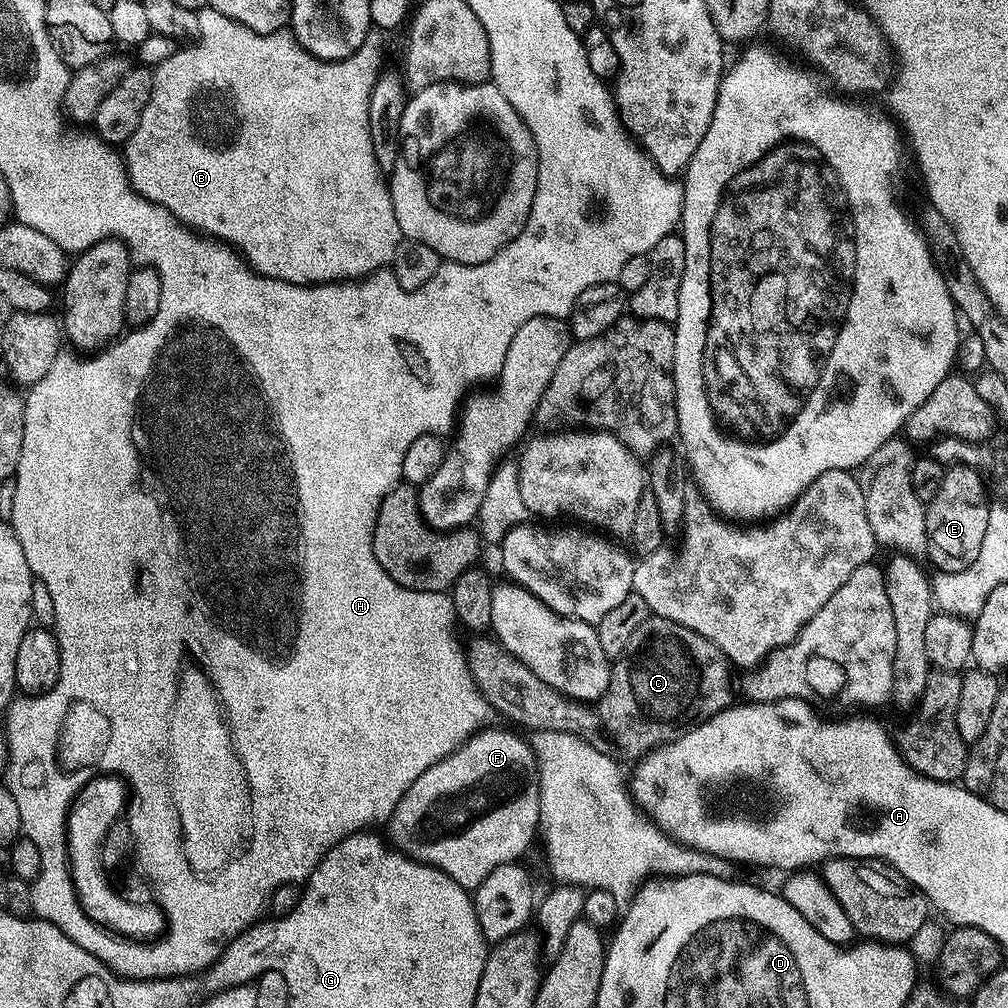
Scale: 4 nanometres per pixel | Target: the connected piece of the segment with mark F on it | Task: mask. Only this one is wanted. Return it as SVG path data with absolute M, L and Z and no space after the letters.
M485 727L479 732L473 732L459 748L455 748L449 756L443 756L434 766L430 766L413 782L402 794L398 806L392 812L390 827L392 827L391 843L405 856L411 856L413 860L419 860L421 864L431 864L433 868L439 868L446 873L458 886L466 890L475 890L498 866L519 861L520 855L532 844L532 839L537 839L540 826L540 773L536 762L536 754L531 743L527 744L520 736L512 732L503 732L500 728Z

